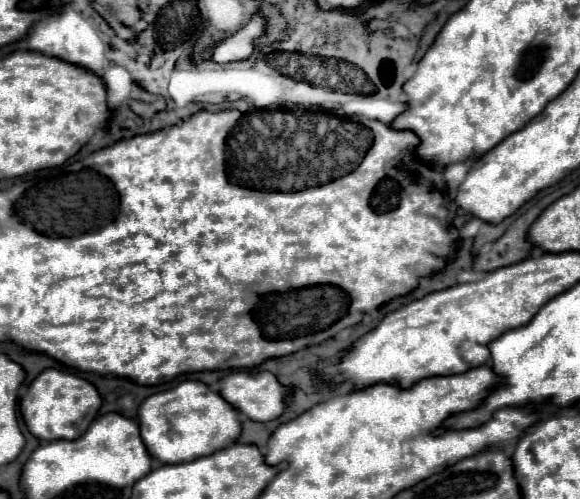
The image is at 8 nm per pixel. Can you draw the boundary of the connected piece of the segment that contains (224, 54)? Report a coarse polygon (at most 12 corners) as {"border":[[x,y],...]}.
{"border":[[265,19],[251,33],[237,33],[217,41],[211,49],[215,63],[245,61],[255,41],[265,33]]}

